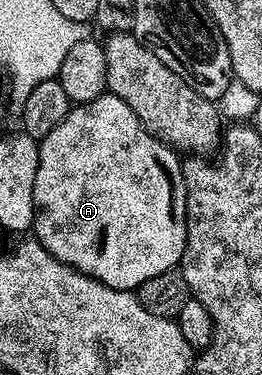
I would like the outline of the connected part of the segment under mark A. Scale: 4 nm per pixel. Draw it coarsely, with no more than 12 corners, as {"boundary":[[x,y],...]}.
{"boundary":[[121,98],[39,141],[34,239],[113,290],[180,267],[180,153]]}

